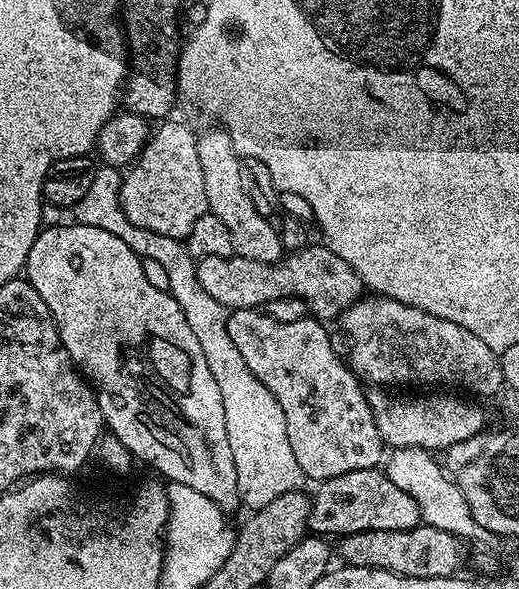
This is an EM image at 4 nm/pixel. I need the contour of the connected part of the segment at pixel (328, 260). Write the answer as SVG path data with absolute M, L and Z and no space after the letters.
M310 242L298 252L283 255L275 264L256 262L243 256L228 258L204 258L198 260L196 269L200 286L216 298L227 310L235 308L258 308L269 306L277 300L302 300L306 311L313 319L323 322L337 321L348 305L363 295L362 279L355 274L352 266L340 258L325 243Z

